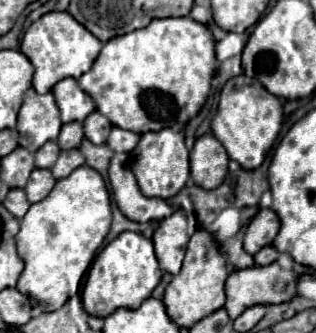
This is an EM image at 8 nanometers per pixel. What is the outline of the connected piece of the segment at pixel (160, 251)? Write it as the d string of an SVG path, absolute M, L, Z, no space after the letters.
M176 209L170 217L162 219L158 229L154 231L154 251L156 259L160 263L160 269L166 273L176 275L180 271L180 265L184 261L186 245L190 241L190 235L186 233L186 215L182 209Z

